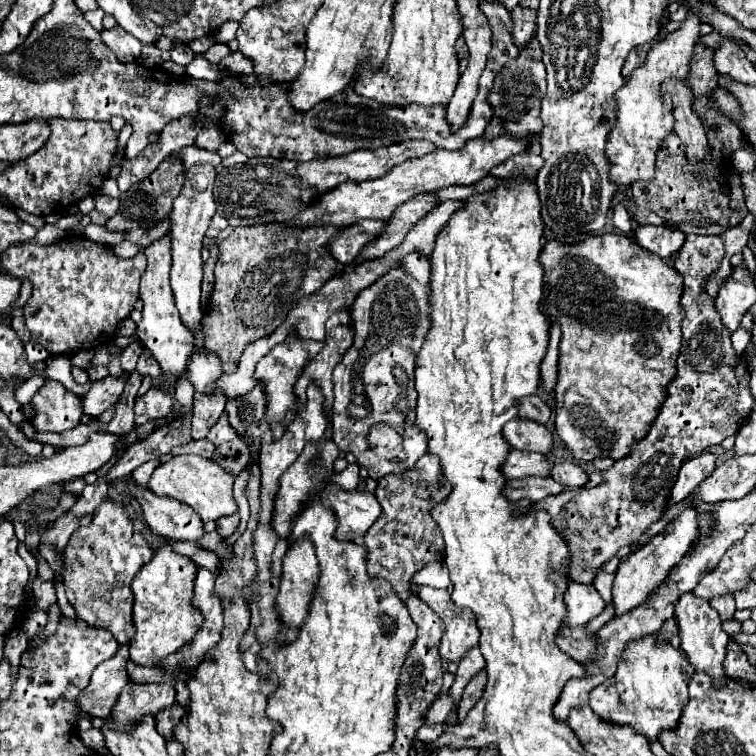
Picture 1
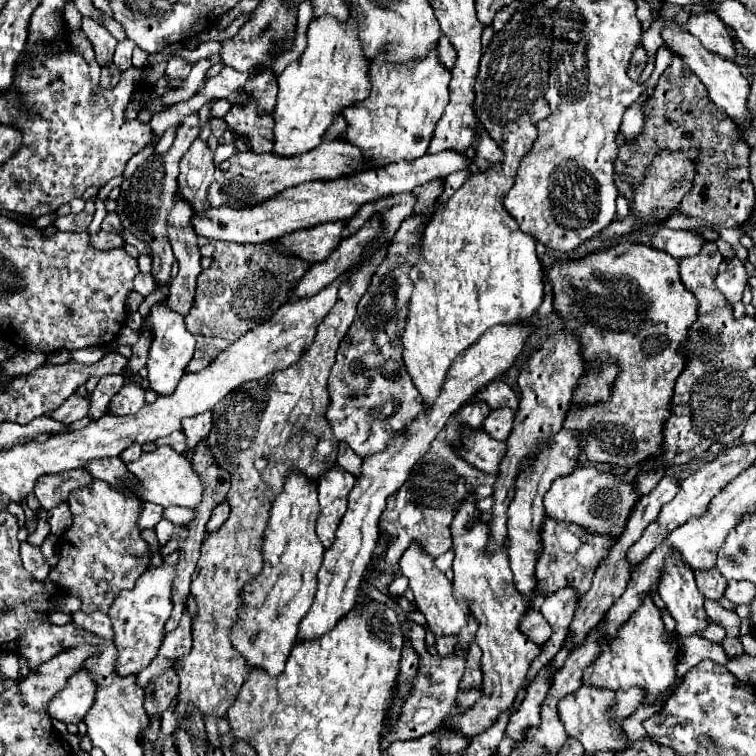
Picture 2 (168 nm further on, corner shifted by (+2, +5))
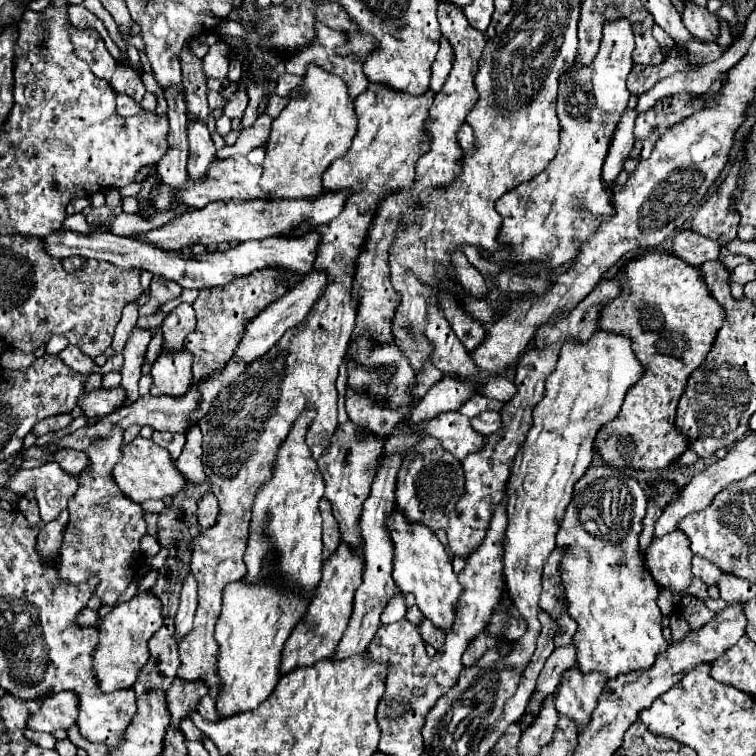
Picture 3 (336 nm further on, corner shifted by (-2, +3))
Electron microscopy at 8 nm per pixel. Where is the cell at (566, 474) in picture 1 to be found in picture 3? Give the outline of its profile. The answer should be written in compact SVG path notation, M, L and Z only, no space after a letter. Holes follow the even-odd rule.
M589 466L585 476L575 484L573 500L565 508L565 516L559 522L557 546L567 548L561 562L563 584L569 602L569 614L577 620L579 628L573 636L577 646L577 668L581 674L601 672L607 678L615 678L621 672L649 670L657 654L665 652L671 642L663 638L663 614L657 606L659 588L647 568L643 566L639 554L639 534L643 530L643 516L647 508L647 496L641 484L627 476L619 468L609 466Z

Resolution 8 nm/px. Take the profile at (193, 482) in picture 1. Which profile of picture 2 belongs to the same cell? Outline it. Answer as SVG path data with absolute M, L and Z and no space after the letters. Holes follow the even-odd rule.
M159 446L153 452L143 452L139 460L129 462L125 466L137 480L133 486L133 494L143 502L155 502L155 504L161 504L163 508L167 506L195 508L201 502L201 494L203 494L201 478L193 472L189 458L185 458L183 454L177 454L173 448Z

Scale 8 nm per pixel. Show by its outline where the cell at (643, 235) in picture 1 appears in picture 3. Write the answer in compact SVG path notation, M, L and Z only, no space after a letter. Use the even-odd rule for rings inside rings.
M679 230L673 236L673 254L691 266L701 266L707 260L717 260L721 244L693 230Z

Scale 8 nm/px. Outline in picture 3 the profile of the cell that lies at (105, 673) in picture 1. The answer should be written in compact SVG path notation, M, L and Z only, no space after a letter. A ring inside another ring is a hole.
M57 692L45 698L41 710L29 718L27 726L39 732L55 732L59 728L69 728L77 724L79 698L75 692Z

